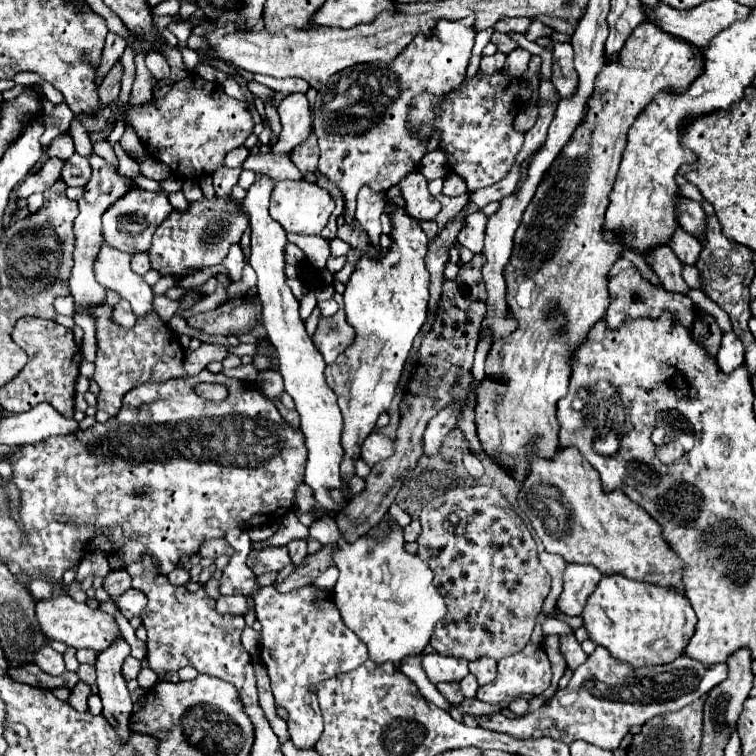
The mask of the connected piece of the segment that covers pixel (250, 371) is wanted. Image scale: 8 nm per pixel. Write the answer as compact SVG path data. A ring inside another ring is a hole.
M242 364L233 369L223 368L221 372L227 377L234 377L247 382L255 382L258 377L258 371L254 368L253 364Z

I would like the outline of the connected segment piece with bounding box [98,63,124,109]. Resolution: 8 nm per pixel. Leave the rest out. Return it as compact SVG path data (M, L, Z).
M116 63L110 73L106 75L106 79L102 81L100 89L98 89L98 99L100 99L100 109L110 107L112 103L118 101L118 91L120 91L120 79L122 79L122 63Z

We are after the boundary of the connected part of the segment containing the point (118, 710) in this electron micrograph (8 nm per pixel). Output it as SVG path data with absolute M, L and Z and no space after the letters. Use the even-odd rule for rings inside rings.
M124 639L116 641L110 649L98 653L96 671L98 671L98 695L102 699L102 715L114 729L118 729L118 737L126 741L130 737L130 715L132 715L132 699L122 677L122 661L130 655L130 647Z

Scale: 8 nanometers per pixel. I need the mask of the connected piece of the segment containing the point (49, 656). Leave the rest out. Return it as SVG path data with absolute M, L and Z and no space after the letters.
M44 645L44 649L36 653L34 661L42 671L50 675L60 675L64 671L64 657L58 651L54 651L50 645Z

